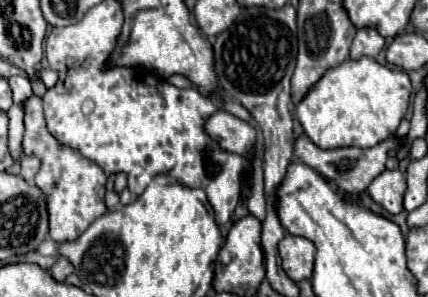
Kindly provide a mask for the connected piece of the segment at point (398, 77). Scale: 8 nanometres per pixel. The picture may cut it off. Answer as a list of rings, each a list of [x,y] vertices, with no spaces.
[[[371,57],[359,61],[345,59],[341,65],[325,71],[325,75],[305,93],[305,97],[295,105],[295,119],[301,123],[307,137],[321,149],[337,147],[373,147],[379,141],[391,137],[403,119],[411,97],[411,81],[405,71],[393,71],[385,65],[379,65]]]

